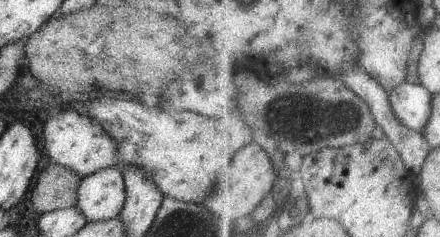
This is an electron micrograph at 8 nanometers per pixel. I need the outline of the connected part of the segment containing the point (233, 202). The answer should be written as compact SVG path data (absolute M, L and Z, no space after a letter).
M254 142L244 147L235 157L232 171L226 166L218 171L218 181L214 185L214 191L208 199L204 199L204 207L214 213L218 219L240 219L240 217L252 216L262 205L262 202L274 193L274 185L278 181L274 161L266 153L266 149Z

